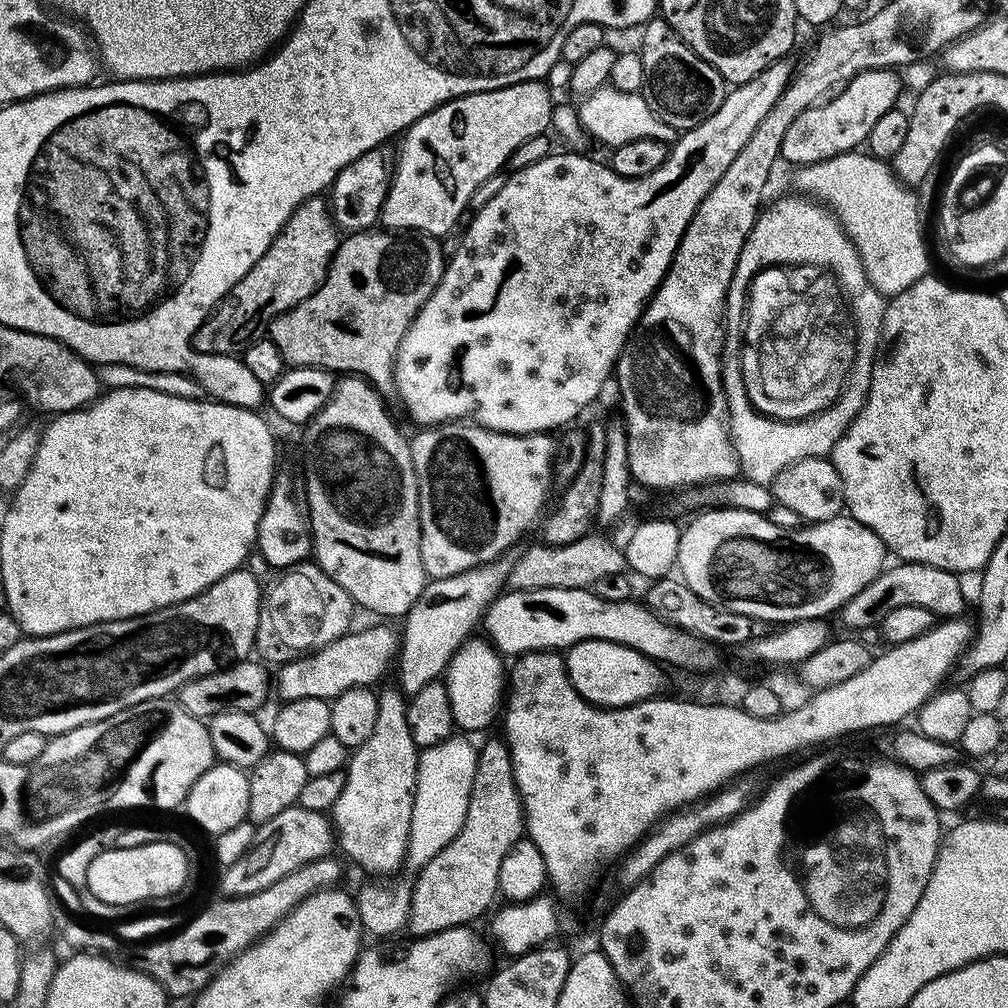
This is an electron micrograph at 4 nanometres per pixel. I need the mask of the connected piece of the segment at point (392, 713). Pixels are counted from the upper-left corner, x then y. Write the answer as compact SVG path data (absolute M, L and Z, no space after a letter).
M394 686L381 689L376 700L378 717L373 733L351 753L330 819L338 848L366 873L388 876L407 861L420 750L406 722L407 701L402 691Z

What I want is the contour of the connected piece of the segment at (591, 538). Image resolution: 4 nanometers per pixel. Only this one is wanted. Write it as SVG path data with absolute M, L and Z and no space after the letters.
M592 532L574 543L546 545L538 542L519 555L513 566L507 585L511 589L564 588L578 589L593 587L602 577L628 572L628 559L623 549L617 548L598 533Z

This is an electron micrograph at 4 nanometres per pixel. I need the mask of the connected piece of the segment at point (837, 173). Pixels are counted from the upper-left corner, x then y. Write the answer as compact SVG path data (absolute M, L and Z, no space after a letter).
M864 150L843 152L834 158L826 158L817 164L797 167L795 191L815 198L834 213L844 231L854 242L870 282L886 298L902 294L914 282L929 275L928 248L924 245L924 228L920 225L920 208L909 185L902 183L885 161Z

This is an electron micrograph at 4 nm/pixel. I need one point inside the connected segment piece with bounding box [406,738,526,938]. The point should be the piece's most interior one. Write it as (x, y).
(461, 881)

